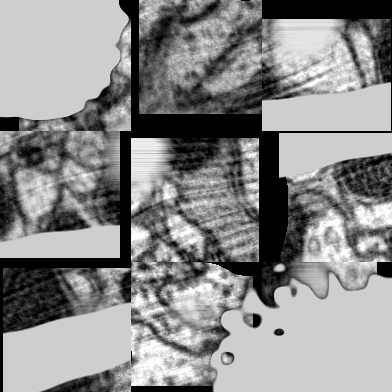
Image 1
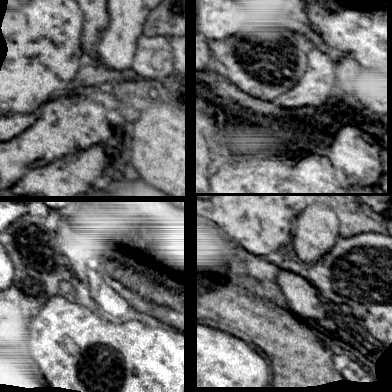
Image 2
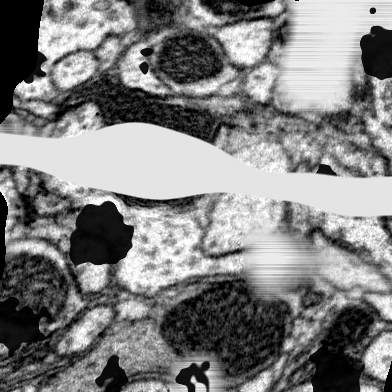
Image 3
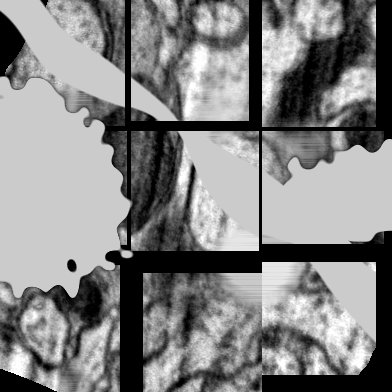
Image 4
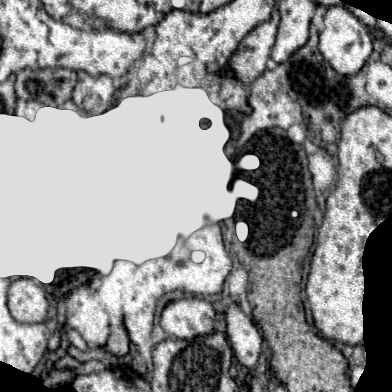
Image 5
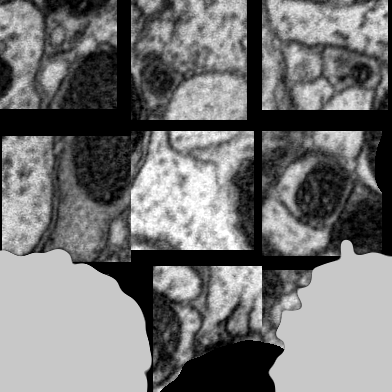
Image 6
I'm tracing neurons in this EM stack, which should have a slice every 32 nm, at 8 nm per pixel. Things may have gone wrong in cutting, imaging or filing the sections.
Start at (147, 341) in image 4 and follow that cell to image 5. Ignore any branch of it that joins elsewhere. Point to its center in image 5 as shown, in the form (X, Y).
(248, 64)

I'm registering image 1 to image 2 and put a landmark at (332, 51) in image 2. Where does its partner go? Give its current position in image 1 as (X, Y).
(350, 223)

